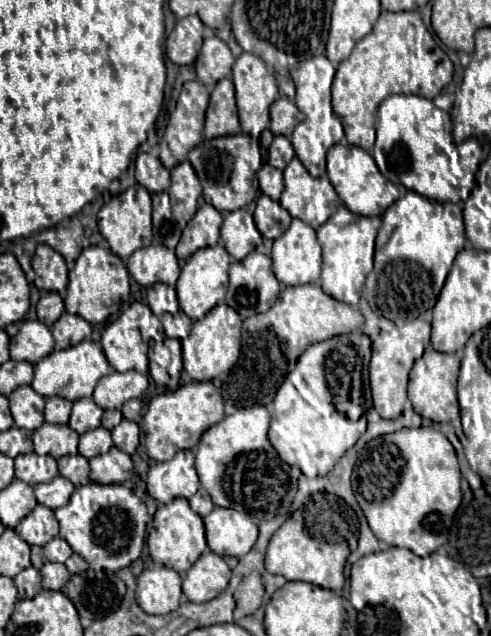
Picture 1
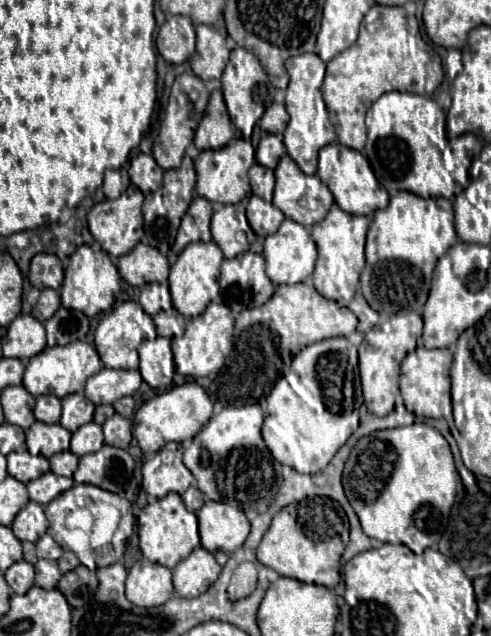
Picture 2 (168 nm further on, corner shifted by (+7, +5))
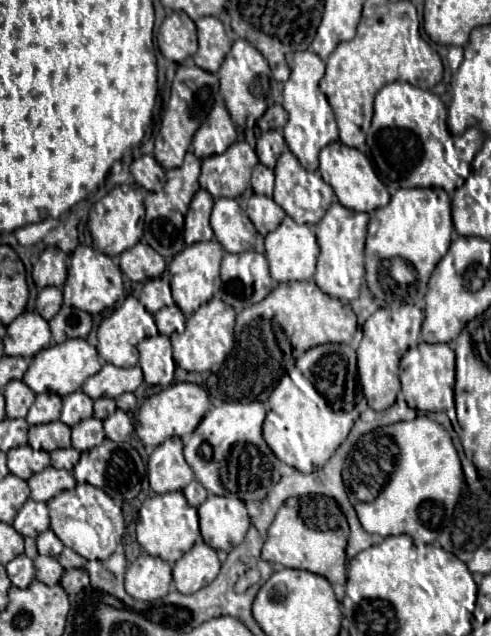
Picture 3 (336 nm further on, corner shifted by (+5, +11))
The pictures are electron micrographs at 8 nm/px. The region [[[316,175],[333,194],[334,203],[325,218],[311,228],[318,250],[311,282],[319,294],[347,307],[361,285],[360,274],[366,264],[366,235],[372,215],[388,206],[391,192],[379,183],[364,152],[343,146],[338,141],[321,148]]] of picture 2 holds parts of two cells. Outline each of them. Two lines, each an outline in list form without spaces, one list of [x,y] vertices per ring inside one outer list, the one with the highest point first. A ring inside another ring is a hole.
[[[338,141],[321,148],[316,175],[333,194],[334,204],[348,214],[372,217],[375,211],[389,204],[391,192],[379,183],[364,152],[343,146]]]
[[[333,203],[325,218],[311,228],[311,236],[318,250],[312,285],[319,294],[341,306],[347,307],[353,301],[355,290],[361,285],[360,274],[366,264],[364,250],[370,222],[372,217],[348,214]]]

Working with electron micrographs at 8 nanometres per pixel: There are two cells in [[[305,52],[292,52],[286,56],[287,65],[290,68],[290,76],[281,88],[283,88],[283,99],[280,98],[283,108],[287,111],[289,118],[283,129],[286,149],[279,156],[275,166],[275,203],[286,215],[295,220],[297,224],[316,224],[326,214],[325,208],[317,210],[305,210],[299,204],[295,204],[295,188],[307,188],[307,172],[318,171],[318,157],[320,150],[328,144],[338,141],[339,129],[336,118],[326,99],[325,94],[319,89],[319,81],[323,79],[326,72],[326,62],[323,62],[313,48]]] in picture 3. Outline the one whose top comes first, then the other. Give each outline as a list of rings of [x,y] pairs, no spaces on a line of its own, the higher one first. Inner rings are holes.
[[[313,48],[304,51],[292,52],[286,56],[290,76],[281,86],[283,99],[280,98],[280,101],[289,116],[283,129],[286,147],[307,172],[315,172],[319,167],[320,150],[338,141],[339,129],[333,109],[325,94],[319,89],[319,81],[323,79],[326,72],[326,62],[323,62],[319,55],[313,52]]]
[[[285,149],[279,156],[275,166],[275,203],[283,210],[286,215],[295,220],[297,224],[316,224],[326,214],[325,208],[317,210],[305,210],[299,204],[295,204],[295,188],[307,188],[307,170],[292,154],[289,149]]]

